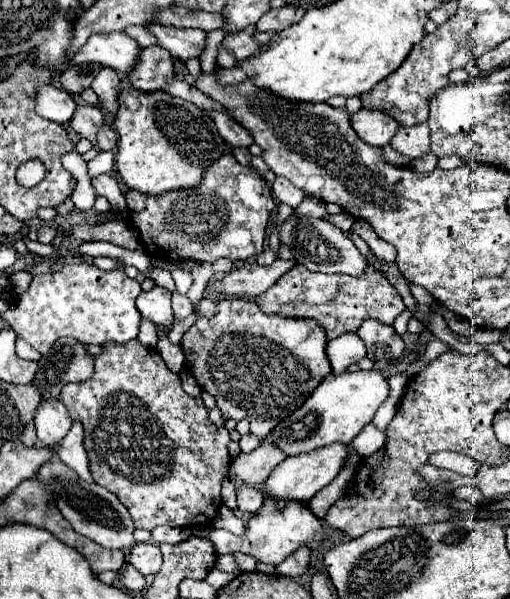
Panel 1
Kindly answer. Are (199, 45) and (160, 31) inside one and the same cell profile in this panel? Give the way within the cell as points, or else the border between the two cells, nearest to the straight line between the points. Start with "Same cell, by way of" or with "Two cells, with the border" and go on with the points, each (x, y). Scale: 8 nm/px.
Same cell, by way of (172, 42)

